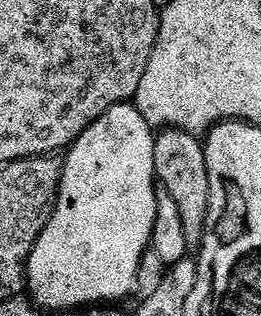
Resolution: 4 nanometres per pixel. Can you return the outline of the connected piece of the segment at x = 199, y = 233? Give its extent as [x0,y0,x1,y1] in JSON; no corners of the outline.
[153,128,210,248]

